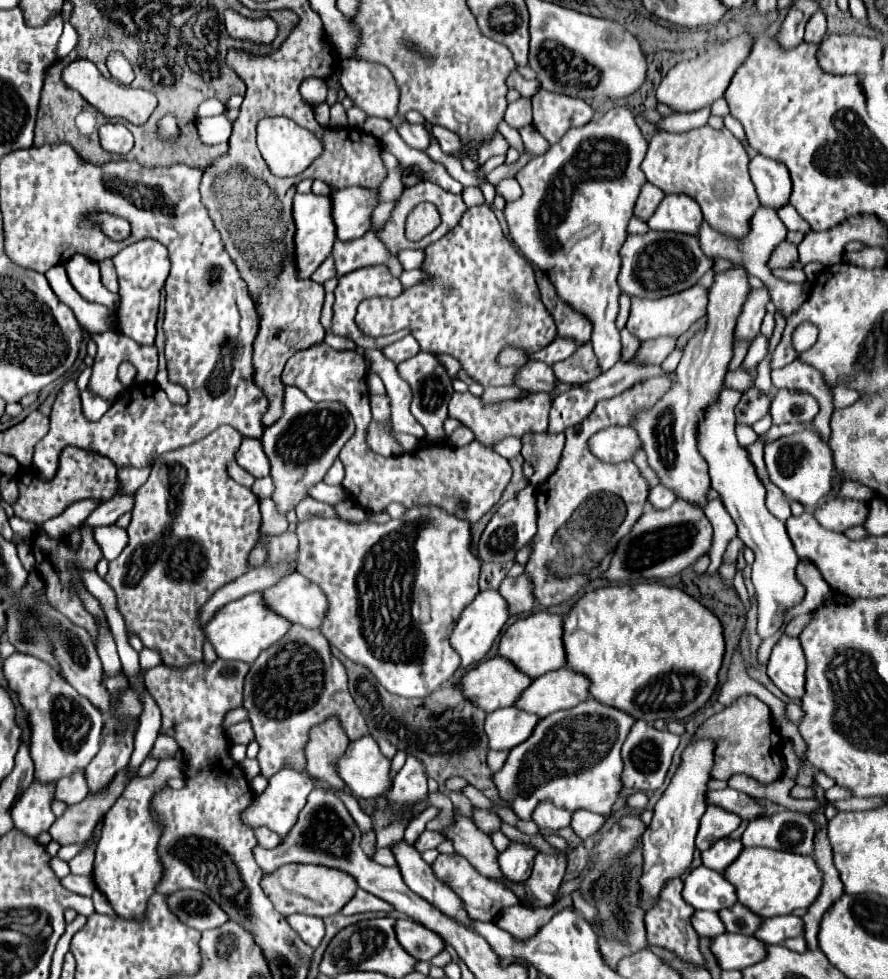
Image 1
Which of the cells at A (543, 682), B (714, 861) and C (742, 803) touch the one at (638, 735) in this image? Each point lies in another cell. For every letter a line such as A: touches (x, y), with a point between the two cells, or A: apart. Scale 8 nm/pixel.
A: apart
B: apart
C: apart

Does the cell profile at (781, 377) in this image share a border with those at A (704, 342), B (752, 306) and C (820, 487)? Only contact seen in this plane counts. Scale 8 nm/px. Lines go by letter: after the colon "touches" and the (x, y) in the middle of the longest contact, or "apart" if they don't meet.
A: apart
B: apart
C: touches (819, 435)

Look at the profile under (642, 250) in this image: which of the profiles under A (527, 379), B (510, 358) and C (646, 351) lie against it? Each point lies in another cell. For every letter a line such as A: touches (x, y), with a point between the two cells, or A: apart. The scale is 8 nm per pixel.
A: apart
B: apart
C: apart

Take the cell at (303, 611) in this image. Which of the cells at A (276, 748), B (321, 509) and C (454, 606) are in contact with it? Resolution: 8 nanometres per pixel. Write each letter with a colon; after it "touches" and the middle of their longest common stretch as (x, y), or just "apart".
A: touches (305, 627)
B: apart
C: touches (320, 589)

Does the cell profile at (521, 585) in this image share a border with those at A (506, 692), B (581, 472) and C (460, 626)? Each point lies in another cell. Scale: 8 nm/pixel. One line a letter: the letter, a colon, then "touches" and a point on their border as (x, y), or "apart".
A: apart
B: touches (532, 588)
C: touches (504, 599)

